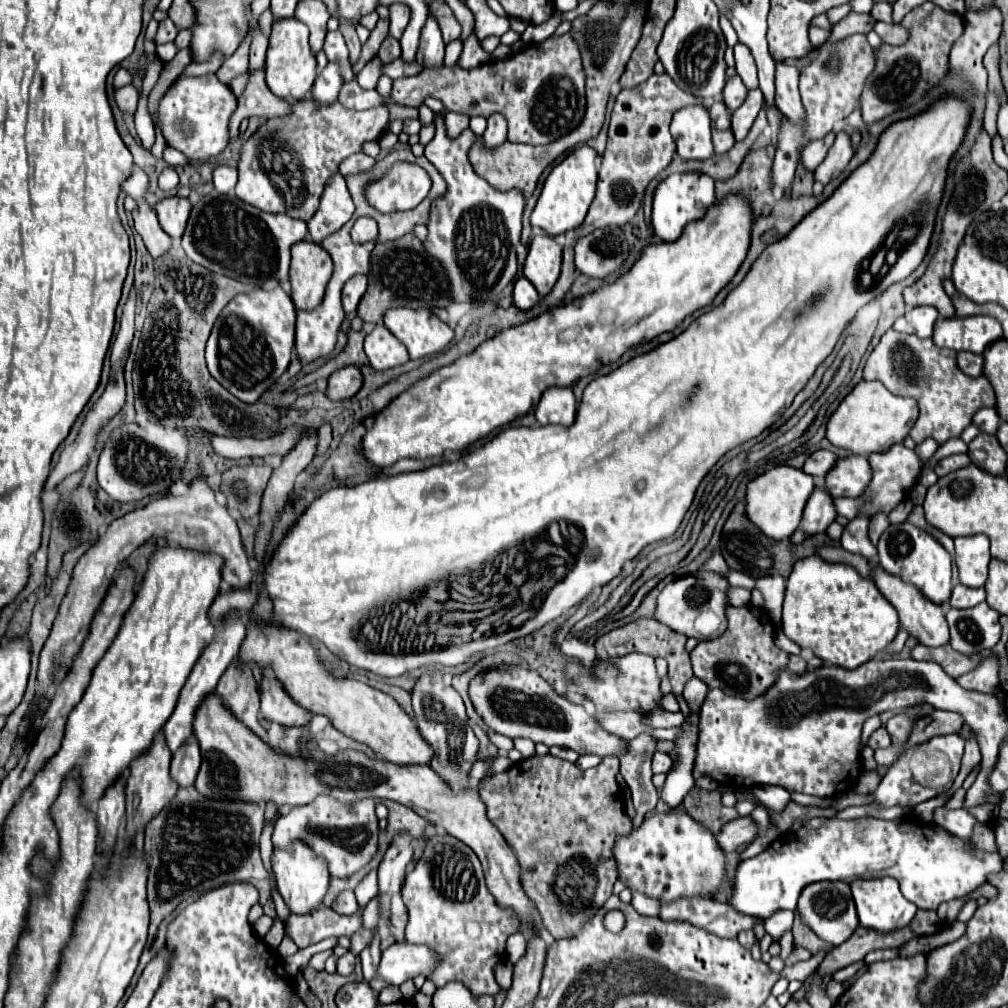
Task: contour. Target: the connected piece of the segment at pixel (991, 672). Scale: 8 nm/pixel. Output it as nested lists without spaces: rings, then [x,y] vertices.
[[[987,657],[975,671],[965,673],[961,677],[957,677],[955,681],[965,687],[965,689],[973,689],[973,691],[981,691],[981,693],[995,693],[999,687],[999,663],[995,657]]]

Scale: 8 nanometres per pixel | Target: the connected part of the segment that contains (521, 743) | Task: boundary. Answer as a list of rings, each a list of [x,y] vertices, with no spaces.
[[[515,739],[515,749],[527,759],[535,755],[535,743],[531,739]]]

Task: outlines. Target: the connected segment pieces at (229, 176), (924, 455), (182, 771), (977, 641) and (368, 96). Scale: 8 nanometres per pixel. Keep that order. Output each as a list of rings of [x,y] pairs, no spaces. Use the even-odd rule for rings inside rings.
[[[227,165],[215,167],[215,171],[213,171],[213,183],[215,183],[215,189],[219,193],[233,191],[233,187],[237,183],[237,169],[235,167],[227,167]]]
[[[929,439],[929,441],[923,441],[921,445],[917,445],[917,447],[915,447],[915,453],[917,453],[917,455],[919,455],[919,459],[921,459],[921,461],[925,461],[925,463],[935,455],[935,451],[937,451],[937,443],[935,443],[935,441],[931,441],[931,439]]]
[[[191,735],[173,753],[173,759],[171,759],[171,773],[173,773],[173,779],[179,783],[179,787],[191,787],[195,783],[199,765],[201,765],[199,743],[197,743],[195,735]]]
[[[987,603],[969,609],[951,609],[945,619],[951,631],[951,647],[963,655],[991,649],[1001,639],[999,613]]]
[[[357,81],[345,83],[339,91],[339,101],[349,107],[349,109],[357,109],[362,111],[373,107],[378,107],[383,104],[383,97],[374,89],[372,93],[367,93],[365,89],[359,87]]]

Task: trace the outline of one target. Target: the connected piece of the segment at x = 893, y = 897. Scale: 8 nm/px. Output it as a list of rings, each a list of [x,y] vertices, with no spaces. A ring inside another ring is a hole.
[[[857,879],[849,883],[861,927],[895,931],[911,923],[917,907],[909,903],[895,879]]]

